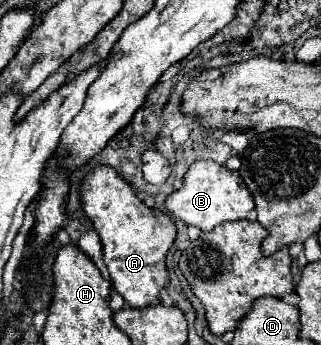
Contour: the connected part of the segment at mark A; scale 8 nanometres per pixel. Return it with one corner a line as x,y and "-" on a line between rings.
98,166
86,176
82,184
82,206
102,240
104,262
112,286
132,308
146,308
156,304
160,290
164,290
170,282
166,254
176,240
174,220
160,210
148,208
136,196
132,186
122,180
110,166

